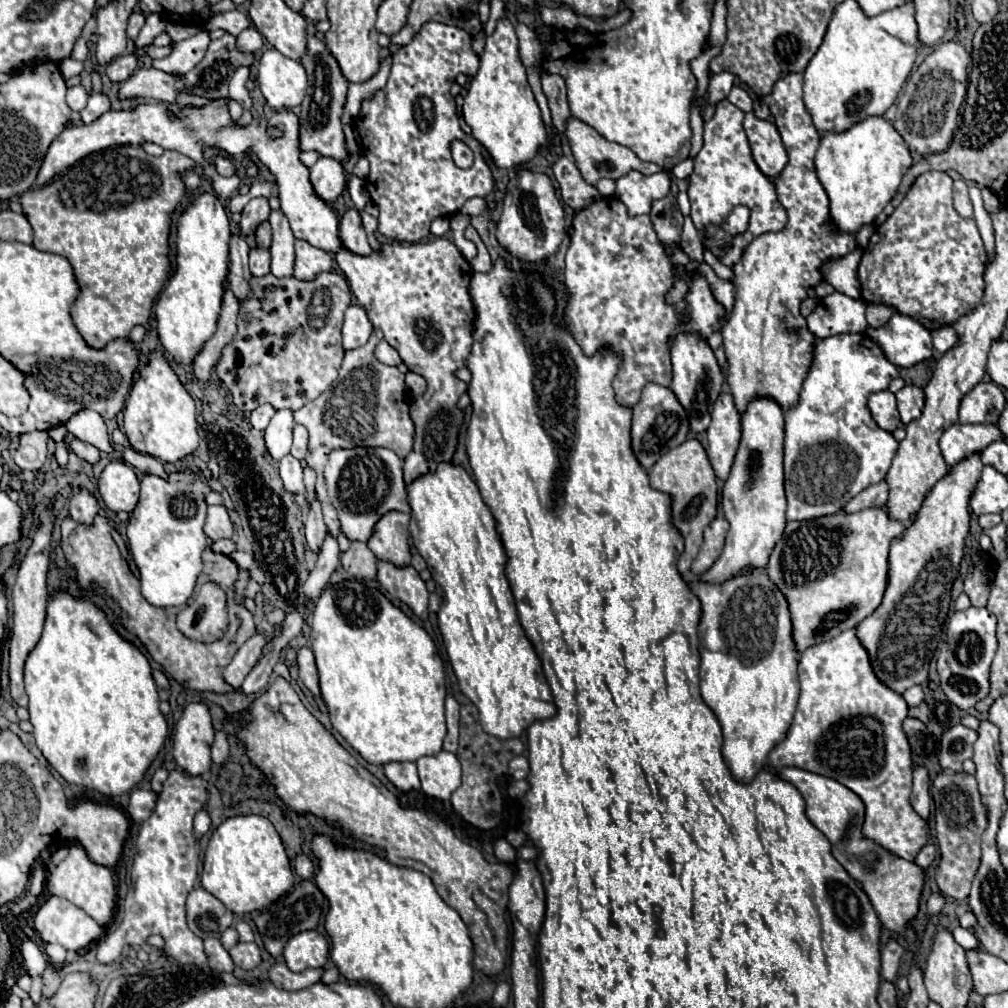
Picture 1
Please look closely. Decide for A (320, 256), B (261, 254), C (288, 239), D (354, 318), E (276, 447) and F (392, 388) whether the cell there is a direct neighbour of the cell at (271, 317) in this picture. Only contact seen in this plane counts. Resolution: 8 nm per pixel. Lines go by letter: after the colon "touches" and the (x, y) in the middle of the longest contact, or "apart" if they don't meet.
A: touches (313, 278)
B: touches (260, 275)
C: touches (280, 277)
D: touches (342, 327)
E: touches (285, 407)
F: touches (327, 388)

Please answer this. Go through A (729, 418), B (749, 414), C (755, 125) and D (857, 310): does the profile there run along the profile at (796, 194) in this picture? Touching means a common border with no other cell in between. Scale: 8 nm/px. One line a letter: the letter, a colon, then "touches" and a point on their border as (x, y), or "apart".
A: touches (734, 401)
B: touches (764, 395)
C: touches (783, 145)
D: touches (809, 329)

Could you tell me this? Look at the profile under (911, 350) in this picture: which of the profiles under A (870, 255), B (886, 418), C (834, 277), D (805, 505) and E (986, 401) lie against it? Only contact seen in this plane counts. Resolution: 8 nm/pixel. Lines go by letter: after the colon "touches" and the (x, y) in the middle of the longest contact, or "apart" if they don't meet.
A: touches (914, 319)
B: apart
C: apart
D: touches (881, 350)
E: apart

